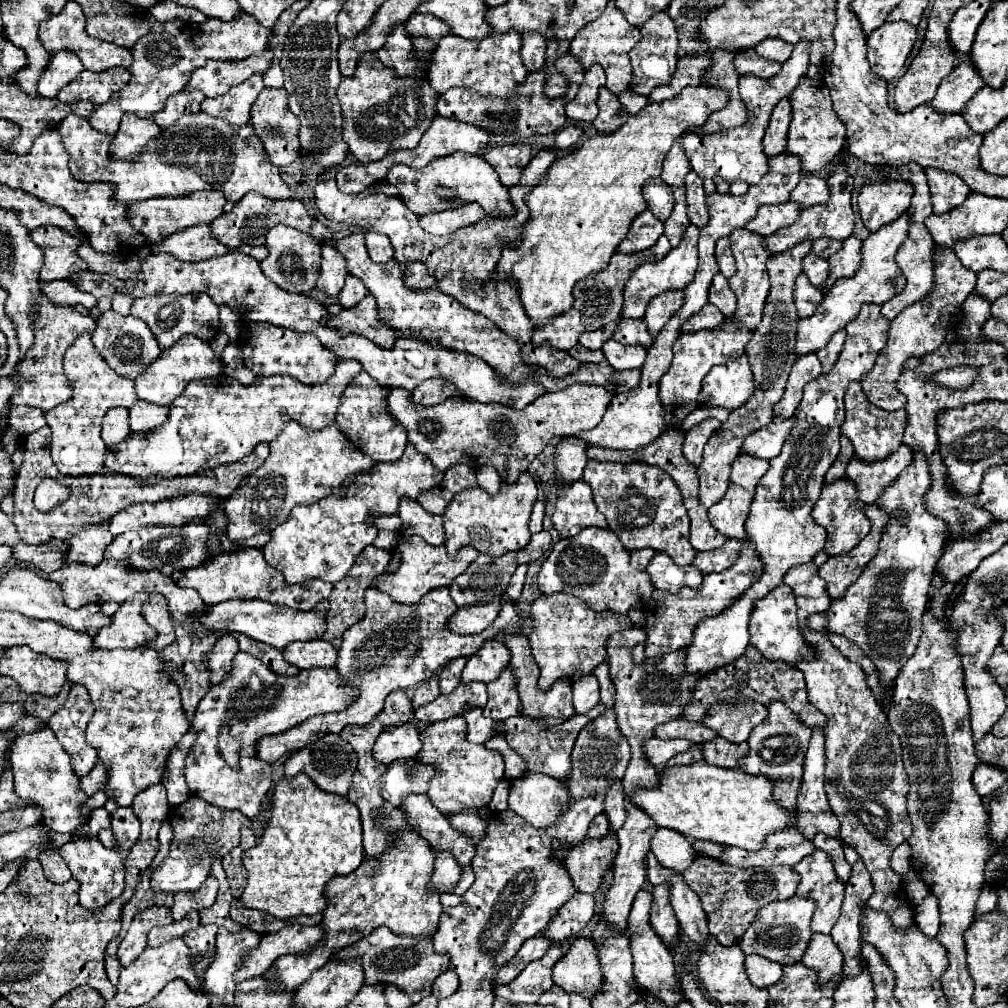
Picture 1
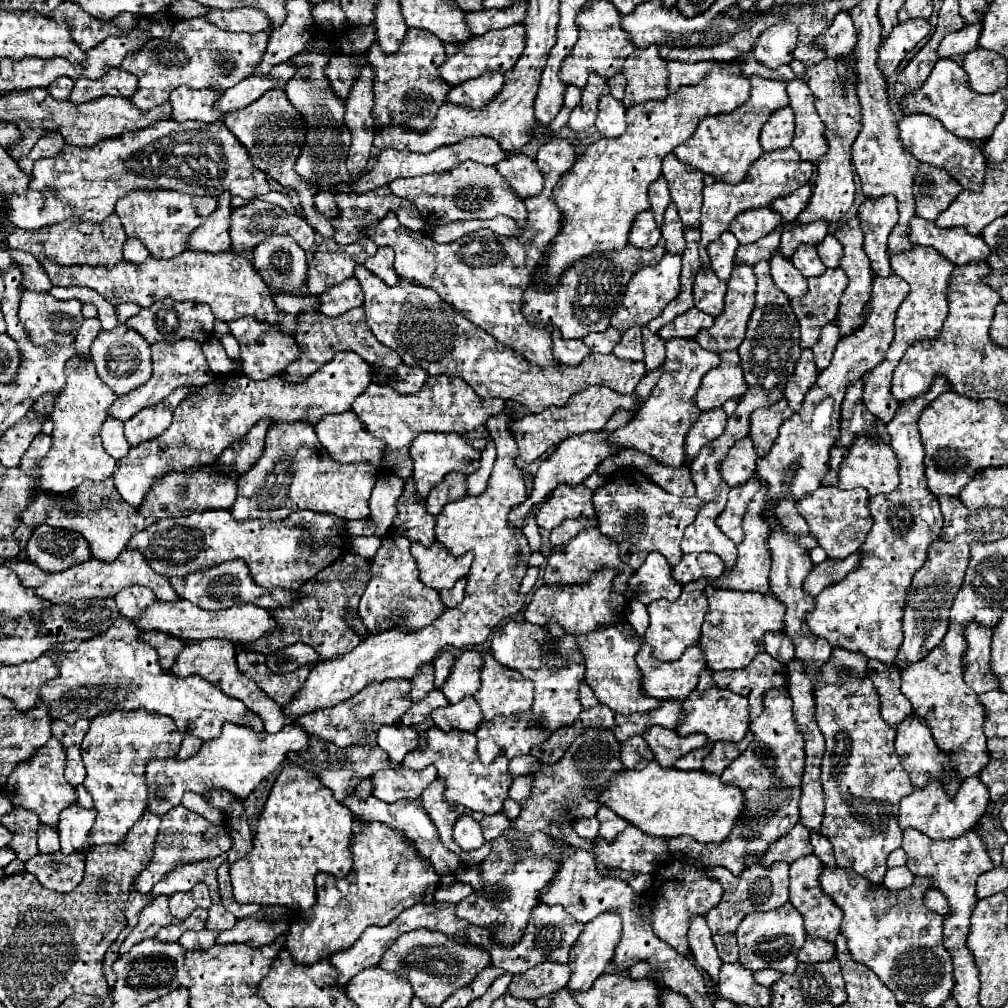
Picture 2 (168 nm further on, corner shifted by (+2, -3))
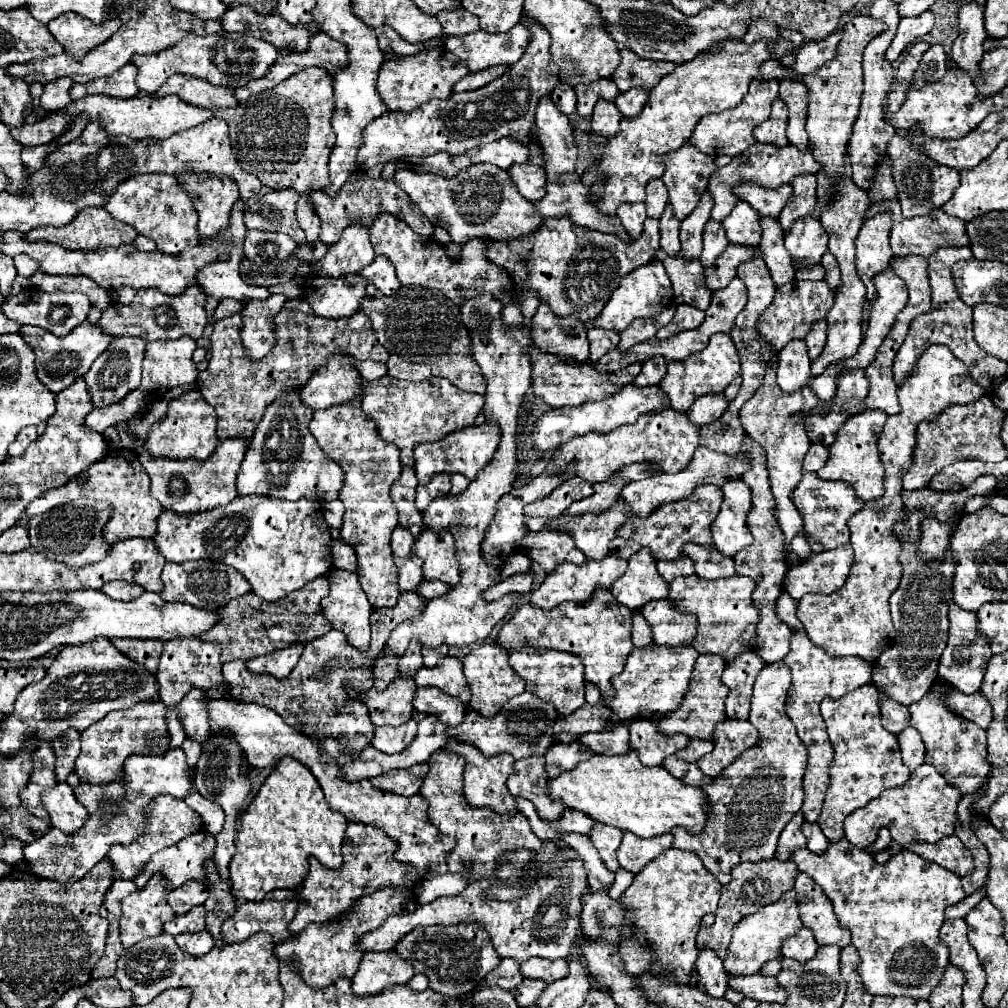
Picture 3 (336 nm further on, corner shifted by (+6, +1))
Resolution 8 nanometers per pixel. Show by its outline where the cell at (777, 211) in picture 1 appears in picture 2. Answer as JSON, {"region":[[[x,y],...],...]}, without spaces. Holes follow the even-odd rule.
{"region":[[[759,207],[759,209],[747,209],[745,213],[739,213],[739,217],[735,217],[735,221],[731,223],[729,231],[737,237],[741,245],[747,245],[769,235],[779,225],[781,225],[779,213],[775,213],[769,207]]]}

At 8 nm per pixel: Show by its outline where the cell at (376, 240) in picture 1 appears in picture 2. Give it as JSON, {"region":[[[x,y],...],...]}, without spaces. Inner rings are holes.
{"region":[[[379,247],[377,255],[371,257],[371,259],[365,263],[365,267],[367,267],[373,275],[377,275],[385,285],[391,285],[391,287],[393,287],[393,285],[399,283],[399,277],[397,277],[397,273],[395,273],[395,269],[393,269],[393,249]]]}

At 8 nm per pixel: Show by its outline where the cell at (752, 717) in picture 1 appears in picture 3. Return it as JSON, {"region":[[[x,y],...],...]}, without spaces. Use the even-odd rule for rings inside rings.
{"region":[[[699,655],[693,667],[693,675],[691,675],[691,683],[689,683],[689,691],[685,693],[683,703],[679,705],[677,711],[667,713],[667,717],[663,717],[659,721],[657,731],[665,733],[665,735],[675,735],[675,733],[683,733],[687,737],[697,737],[697,739],[707,739],[713,741],[715,735],[715,725],[723,723],[727,719],[725,715],[725,699],[729,689],[721,683],[721,673],[723,673],[723,659],[715,657],[715,655]]]}

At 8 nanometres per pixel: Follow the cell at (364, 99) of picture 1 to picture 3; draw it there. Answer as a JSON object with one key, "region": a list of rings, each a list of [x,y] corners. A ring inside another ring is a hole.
{"region":[[[445,47],[443,49],[423,49],[415,55],[395,57],[385,59],[379,77],[377,77],[377,91],[387,105],[387,111],[411,111],[417,109],[419,105],[431,101],[431,99],[443,99],[449,97],[453,91],[453,85],[469,73],[467,65],[463,65],[453,53],[449,53]]]}

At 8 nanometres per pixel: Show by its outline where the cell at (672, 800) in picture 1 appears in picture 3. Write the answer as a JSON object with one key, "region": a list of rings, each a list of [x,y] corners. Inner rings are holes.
{"region":[[[635,751],[613,757],[595,755],[589,761],[581,761],[575,769],[551,779],[547,793],[553,799],[561,799],[569,809],[583,811],[595,821],[631,831],[639,837],[655,837],[675,827],[687,833],[703,833],[711,809],[701,787],[685,785],[665,767],[641,765],[639,753]]]}

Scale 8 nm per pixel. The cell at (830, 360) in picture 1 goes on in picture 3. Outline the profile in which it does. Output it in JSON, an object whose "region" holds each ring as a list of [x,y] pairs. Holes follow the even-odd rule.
{"region":[[[821,319],[821,321],[817,321],[813,325],[813,329],[809,331],[809,335],[805,337],[805,343],[807,343],[807,349],[809,349],[811,361],[815,361],[819,357],[819,353],[823,351],[825,339],[827,339],[827,321]]]}

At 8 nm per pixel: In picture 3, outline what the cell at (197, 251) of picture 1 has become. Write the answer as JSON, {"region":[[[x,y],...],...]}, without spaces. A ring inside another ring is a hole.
{"region":[[[183,173],[177,177],[179,183],[193,195],[193,205],[199,213],[197,231],[201,237],[215,237],[229,225],[229,213],[233,203],[239,199],[237,185],[231,177],[197,177]]]}

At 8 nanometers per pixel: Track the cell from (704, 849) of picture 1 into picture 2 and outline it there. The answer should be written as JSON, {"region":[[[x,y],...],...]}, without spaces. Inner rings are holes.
{"region":[[[773,687],[763,695],[763,713],[749,725],[753,731],[753,741],[747,747],[745,753],[741,753],[721,775],[721,781],[725,785],[735,785],[743,791],[743,811],[735,825],[735,829],[729,833],[727,841],[721,845],[703,845],[691,837],[673,837],[669,839],[669,851],[673,859],[687,861],[689,865],[697,869],[711,869],[711,867],[725,867],[733,875],[739,875],[745,869],[745,857],[763,857],[767,853],[767,847],[771,841],[777,841],[783,837],[783,833],[789,833],[795,823],[799,823],[799,799],[801,799],[801,777],[805,771],[805,751],[803,751],[803,735],[799,733],[793,711],[791,711],[791,697],[787,693],[787,687]]]}

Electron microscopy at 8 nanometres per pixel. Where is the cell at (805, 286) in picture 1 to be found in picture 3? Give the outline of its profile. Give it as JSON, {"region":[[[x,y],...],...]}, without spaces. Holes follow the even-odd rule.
{"region":[[[761,217],[761,227],[763,235],[759,245],[763,251],[763,259],[769,267],[771,279],[775,281],[775,285],[795,281],[795,267],[791,263],[787,249],[783,247],[783,229],[779,227],[779,221],[771,217]]]}

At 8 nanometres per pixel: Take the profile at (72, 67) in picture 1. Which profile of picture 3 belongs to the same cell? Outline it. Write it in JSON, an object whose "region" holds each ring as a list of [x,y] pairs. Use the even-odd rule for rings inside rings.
{"region":[[[61,77],[61,79],[47,83],[45,91],[41,95],[41,107],[45,111],[57,111],[57,109],[67,107],[71,103],[71,97],[69,97],[71,85],[73,85],[73,81],[69,77]]]}

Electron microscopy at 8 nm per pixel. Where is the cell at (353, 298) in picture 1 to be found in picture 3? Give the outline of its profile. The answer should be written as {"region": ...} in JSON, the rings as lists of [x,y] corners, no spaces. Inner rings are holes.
{"region":[[[359,273],[339,279],[317,277],[309,285],[305,301],[311,305],[315,315],[331,319],[349,317],[359,309],[361,299],[365,297],[365,285],[367,281],[363,281],[363,275]]]}

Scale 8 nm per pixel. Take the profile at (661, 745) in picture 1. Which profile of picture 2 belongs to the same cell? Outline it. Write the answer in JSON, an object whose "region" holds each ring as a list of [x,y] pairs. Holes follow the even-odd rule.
{"region":[[[635,735],[635,737],[621,741],[621,761],[627,769],[633,769],[643,759],[653,761],[653,753],[641,735]]]}

